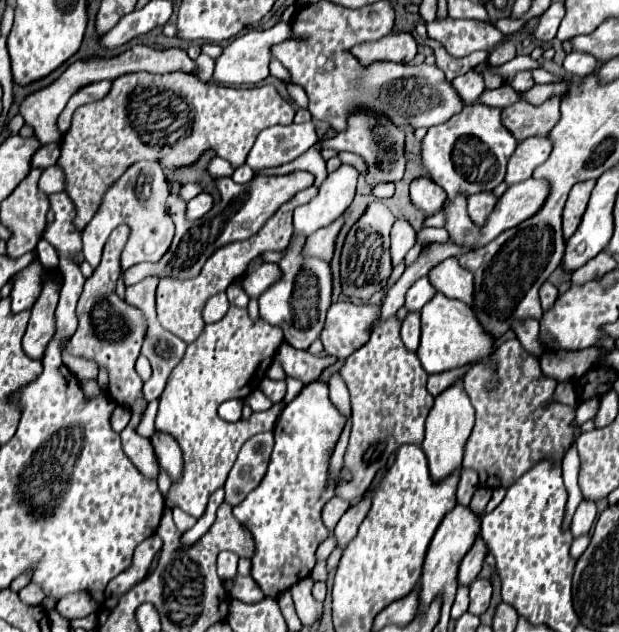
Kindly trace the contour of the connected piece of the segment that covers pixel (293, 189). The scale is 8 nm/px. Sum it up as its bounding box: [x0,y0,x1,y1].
[123,172,315,286]

